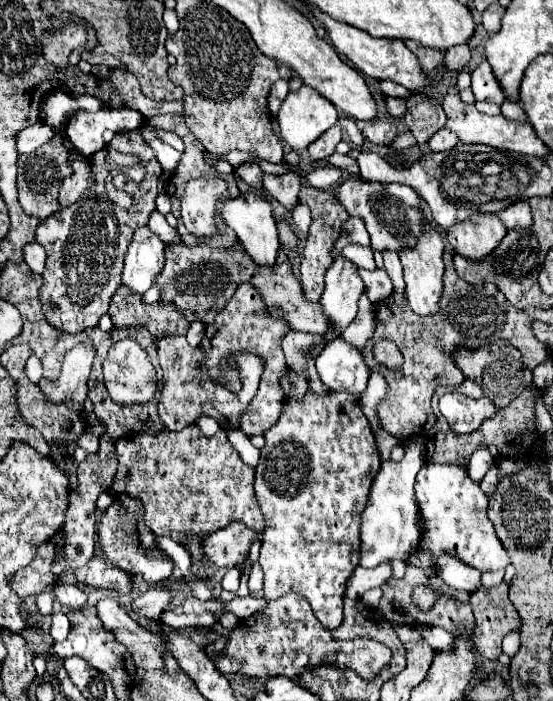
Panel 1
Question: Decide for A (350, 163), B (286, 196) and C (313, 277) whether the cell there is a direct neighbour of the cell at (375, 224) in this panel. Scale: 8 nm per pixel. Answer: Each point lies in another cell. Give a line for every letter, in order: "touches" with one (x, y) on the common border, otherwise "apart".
A: touches (353, 177)
B: apart
C: touches (339, 203)

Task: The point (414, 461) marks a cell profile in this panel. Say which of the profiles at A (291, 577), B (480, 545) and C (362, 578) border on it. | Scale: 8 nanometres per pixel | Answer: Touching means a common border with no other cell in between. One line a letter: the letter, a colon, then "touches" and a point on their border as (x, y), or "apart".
A: touches (362, 512)
B: touches (417, 505)
C: touches (374, 567)

